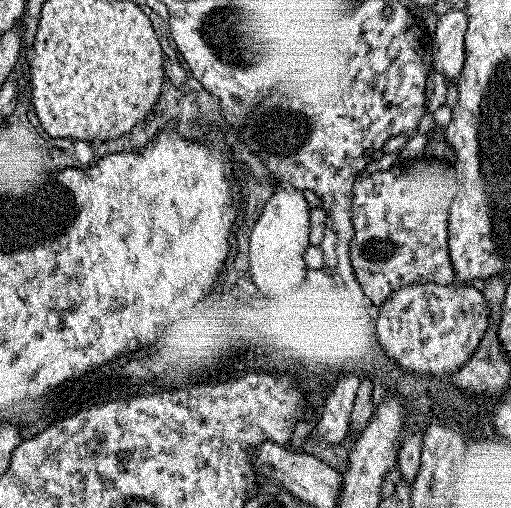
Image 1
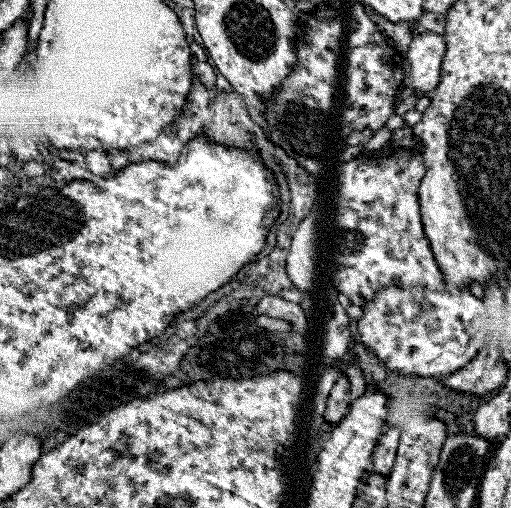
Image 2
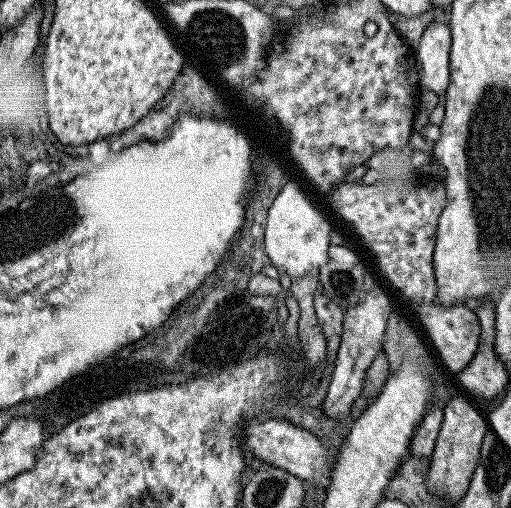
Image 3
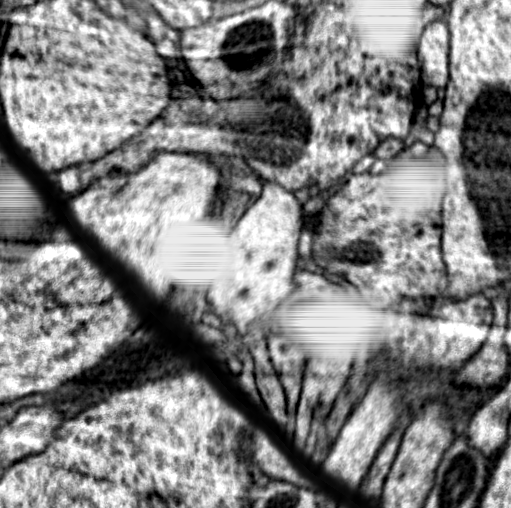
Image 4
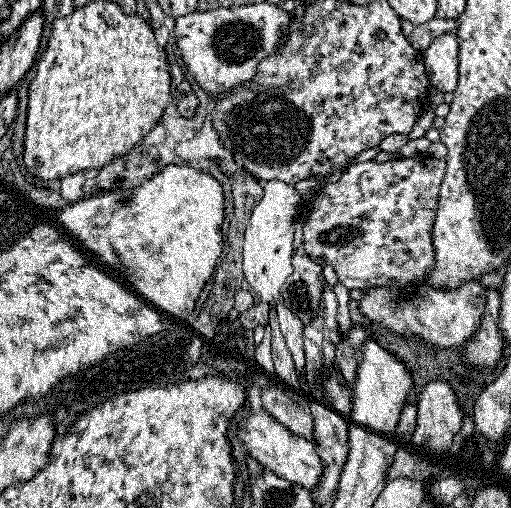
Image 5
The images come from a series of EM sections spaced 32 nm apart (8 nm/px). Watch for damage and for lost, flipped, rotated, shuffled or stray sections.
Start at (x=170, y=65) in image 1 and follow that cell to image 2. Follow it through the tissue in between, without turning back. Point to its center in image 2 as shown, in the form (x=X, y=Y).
(x=206, y=74)

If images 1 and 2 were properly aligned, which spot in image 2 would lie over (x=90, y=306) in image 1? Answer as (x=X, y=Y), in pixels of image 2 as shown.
(x=97, y=302)

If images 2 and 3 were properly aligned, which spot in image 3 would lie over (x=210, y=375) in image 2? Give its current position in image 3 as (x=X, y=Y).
(x=201, y=367)

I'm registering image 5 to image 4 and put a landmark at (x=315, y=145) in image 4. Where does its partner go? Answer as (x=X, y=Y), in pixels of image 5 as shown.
(x=315, y=142)

